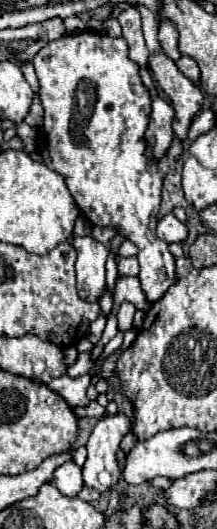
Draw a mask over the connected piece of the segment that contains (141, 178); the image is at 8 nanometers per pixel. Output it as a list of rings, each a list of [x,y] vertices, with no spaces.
[[[73,32],[41,48],[35,54],[33,64],[39,78],[39,100],[45,110],[39,134],[41,150],[37,152],[51,170],[65,178],[73,200],[91,224],[113,226],[139,248],[137,258],[141,270],[137,278],[141,290],[149,302],[157,302],[169,290],[171,282],[175,282],[175,258],[167,250],[167,244],[155,234],[163,178],[157,172],[157,164],[145,158],[147,144],[143,142],[143,134],[151,116],[151,96],[141,82],[139,66],[127,56],[127,42],[103,32]]]

